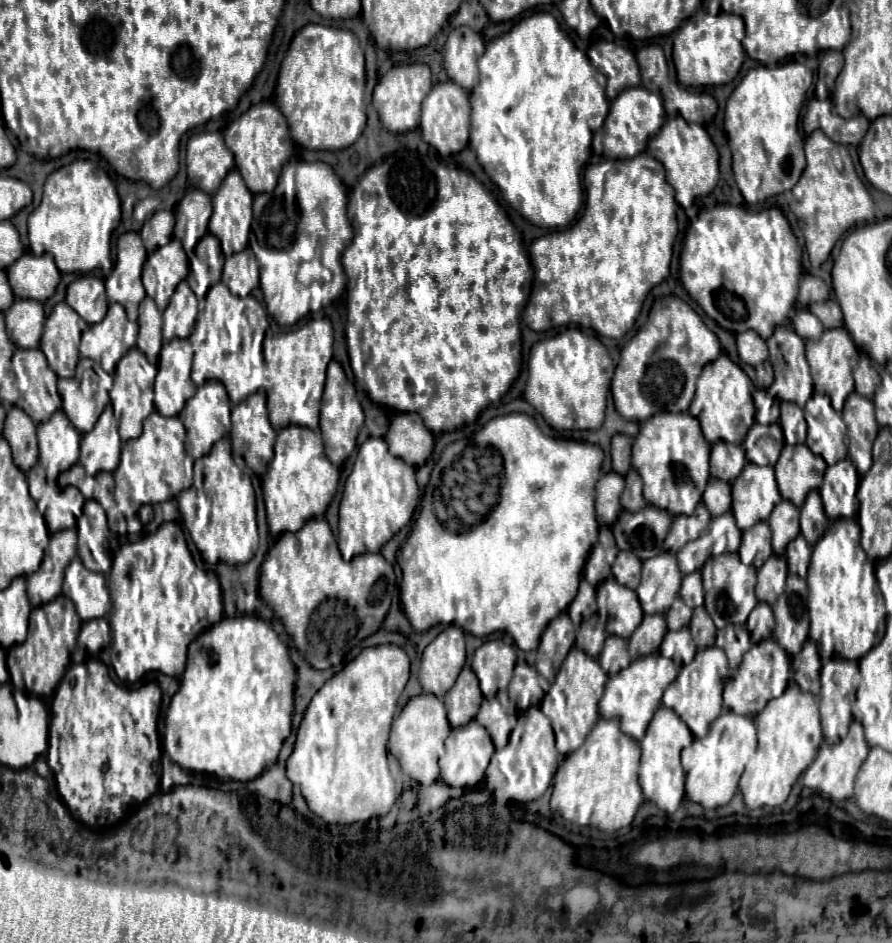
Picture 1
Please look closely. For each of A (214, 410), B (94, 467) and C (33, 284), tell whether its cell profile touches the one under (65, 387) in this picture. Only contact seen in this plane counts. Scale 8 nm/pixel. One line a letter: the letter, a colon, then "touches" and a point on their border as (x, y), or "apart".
A: apart
B: touches (97, 420)
C: apart

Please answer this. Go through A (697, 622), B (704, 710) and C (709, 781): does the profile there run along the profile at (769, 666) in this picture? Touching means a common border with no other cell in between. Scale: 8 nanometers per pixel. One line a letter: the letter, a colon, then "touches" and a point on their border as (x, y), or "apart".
A: apart
B: touches (723, 690)
C: touches (739, 714)

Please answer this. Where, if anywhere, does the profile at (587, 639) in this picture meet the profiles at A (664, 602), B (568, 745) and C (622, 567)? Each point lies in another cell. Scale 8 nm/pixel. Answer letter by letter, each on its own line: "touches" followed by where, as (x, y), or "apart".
A: apart
B: touches (585, 652)
C: apart

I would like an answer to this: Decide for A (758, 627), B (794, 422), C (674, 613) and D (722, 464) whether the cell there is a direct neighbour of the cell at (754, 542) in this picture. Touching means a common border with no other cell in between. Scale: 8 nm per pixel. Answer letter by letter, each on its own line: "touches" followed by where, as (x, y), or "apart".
A: apart
B: apart
C: apart
D: apart

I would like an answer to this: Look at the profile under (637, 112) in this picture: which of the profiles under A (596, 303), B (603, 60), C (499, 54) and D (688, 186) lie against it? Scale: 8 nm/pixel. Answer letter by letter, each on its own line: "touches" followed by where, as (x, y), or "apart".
A: touches (627, 157)
B: touches (623, 90)
C: touches (608, 109)
D: touches (654, 135)

